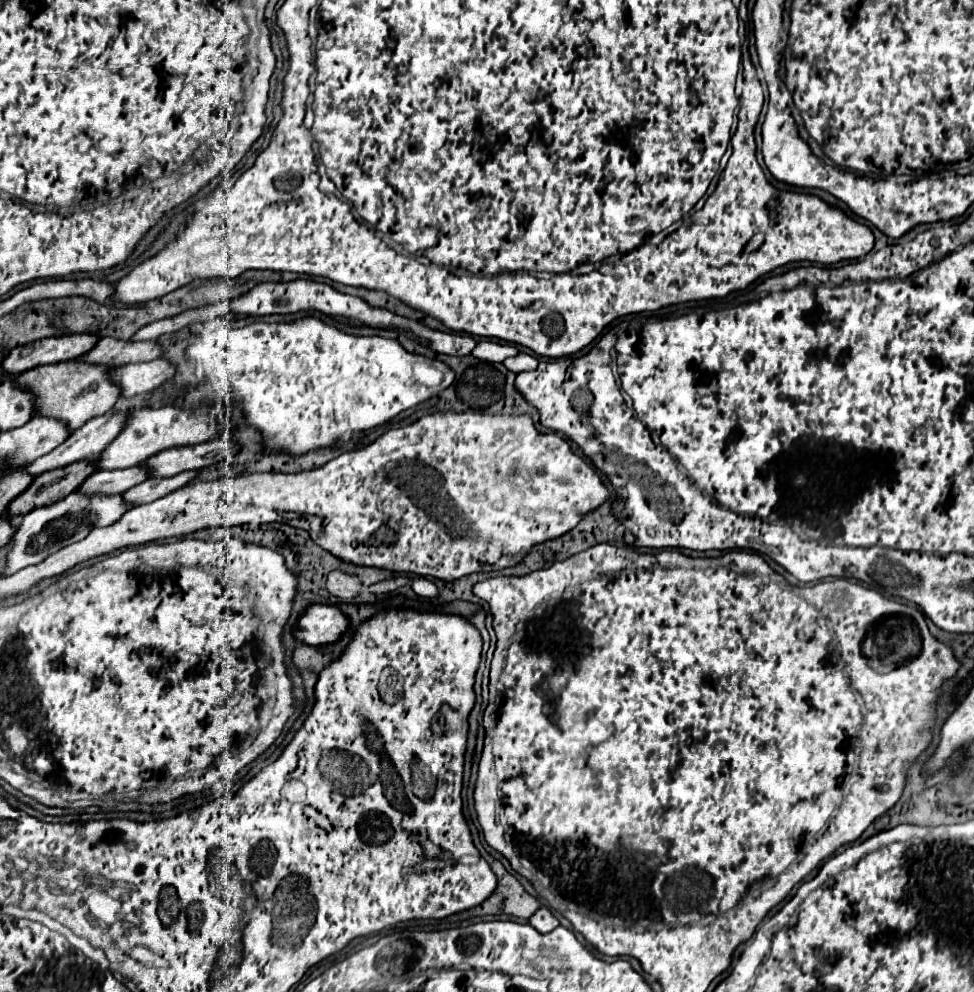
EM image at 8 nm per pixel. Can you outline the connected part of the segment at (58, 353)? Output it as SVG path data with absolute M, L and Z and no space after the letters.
M65 334L57 338L35 340L25 346L13 348L5 358L5 372L21 374L35 366L77 360L97 344L99 336L93 334Z

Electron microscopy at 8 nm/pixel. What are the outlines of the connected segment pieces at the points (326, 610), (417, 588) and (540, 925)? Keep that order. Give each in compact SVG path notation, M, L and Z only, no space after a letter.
M309 606L309 610L299 618L295 636L309 644L333 644L343 634L349 632L349 618L337 606Z
M421 576L413 578L413 582L411 582L411 590L413 590L417 596L421 596L421 598L437 598L437 596L439 596L437 586L435 586L431 580L421 578Z
M541 906L541 908L539 908L539 910L529 918L529 924L531 924L537 932L547 934L547 932L551 932L551 930L555 930L555 928L559 926L559 920L551 914L549 908Z

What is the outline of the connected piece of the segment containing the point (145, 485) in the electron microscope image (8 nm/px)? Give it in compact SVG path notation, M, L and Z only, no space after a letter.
M191 470L191 472L181 472L181 474L169 476L169 478L149 478L149 480L141 482L137 488L127 490L123 496L127 502L135 502L135 504L153 502L153 500L163 498L165 494L169 494L173 490L187 486L191 480L197 478L197 474L199 474L197 470Z

